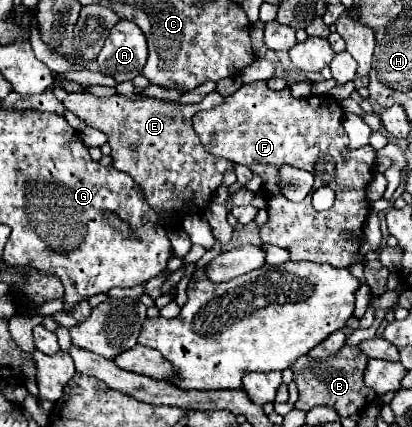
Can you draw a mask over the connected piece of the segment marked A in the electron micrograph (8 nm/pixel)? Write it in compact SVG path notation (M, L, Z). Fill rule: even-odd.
M119 21L111 29L97 57L101 73L113 77L117 83L141 75L145 61L147 61L147 41L133 21Z

